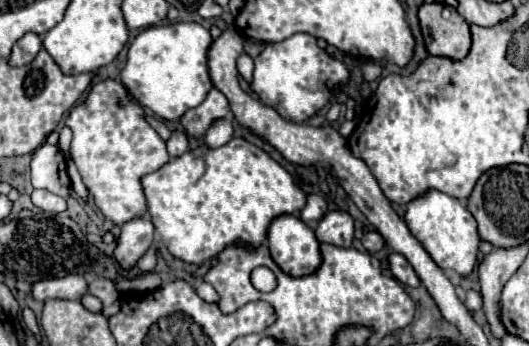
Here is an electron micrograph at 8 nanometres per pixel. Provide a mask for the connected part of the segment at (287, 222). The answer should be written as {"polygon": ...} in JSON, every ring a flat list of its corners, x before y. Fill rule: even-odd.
{"polygon":[[293,214,279,216,271,222,267,242,273,260,289,276,309,276,323,262,315,232]]}

